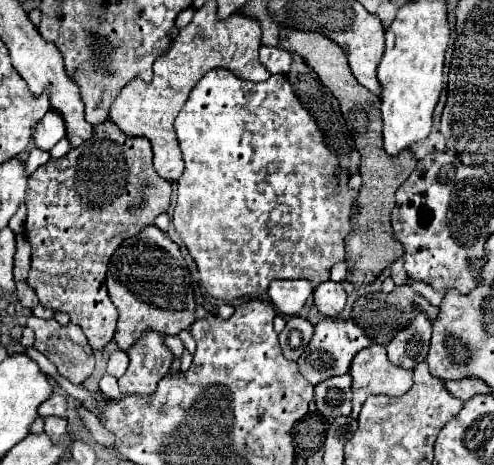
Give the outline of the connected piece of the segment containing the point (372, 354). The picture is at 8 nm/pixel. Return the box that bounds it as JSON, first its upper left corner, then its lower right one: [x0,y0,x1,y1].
[349,344,413,418]

